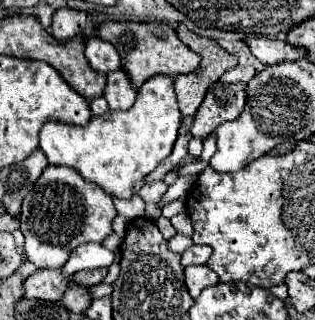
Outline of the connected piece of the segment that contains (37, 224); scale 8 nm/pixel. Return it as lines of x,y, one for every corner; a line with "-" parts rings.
47,166
35,182
31,194
23,200
23,210
19,216
21,232
25,236
23,252
37,268
63,268
69,254
77,246
85,242
103,242
113,232
111,222
115,216
117,210
113,200
107,198
99,186
83,182
75,170

